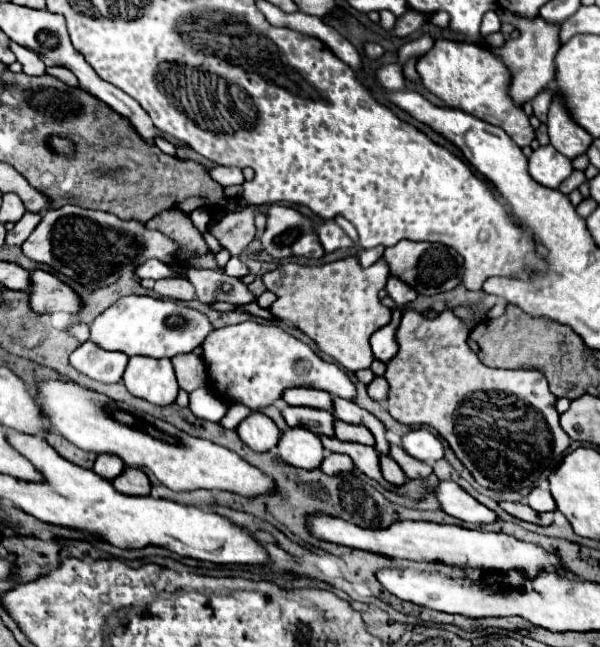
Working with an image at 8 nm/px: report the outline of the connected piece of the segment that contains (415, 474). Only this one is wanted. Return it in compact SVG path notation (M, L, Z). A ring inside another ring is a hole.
M391 445L389 455L397 461L397 465L403 469L407 479L427 479L433 473L433 469L429 465L413 459L411 455L405 455L405 451L401 451L399 445Z

